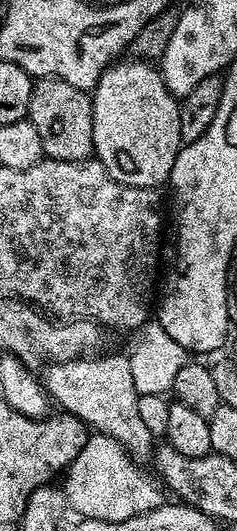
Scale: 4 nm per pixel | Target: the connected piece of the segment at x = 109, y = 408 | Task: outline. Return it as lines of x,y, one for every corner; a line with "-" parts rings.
105,354
48,364
44,368
43,386
50,400
61,406
58,408
62,412
82,419
94,432
119,441
121,448
134,459
148,460
155,450
155,436
147,430
139,413
139,394
135,389
129,355

